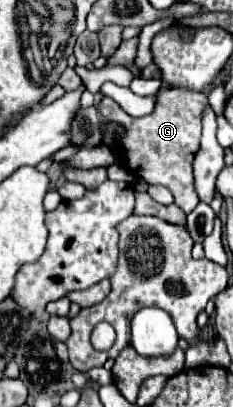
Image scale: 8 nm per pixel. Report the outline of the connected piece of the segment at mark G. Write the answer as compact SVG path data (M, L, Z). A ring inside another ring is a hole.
M161 88L157 92L157 102L155 110L147 116L135 118L129 116L115 100L103 98L97 108L79 108L73 126L71 126L71 136L73 144L83 144L83 146L97 146L101 144L101 132L99 132L99 120L113 120L119 122L127 134L123 138L123 148L125 148L125 162L127 168L147 180L149 184L161 184L171 190L175 204L189 214L197 204L199 196L195 192L195 180L193 180L193 156L199 150L199 140L201 140L201 118L205 108L209 106L209 100L201 92L183 92L183 88Z

